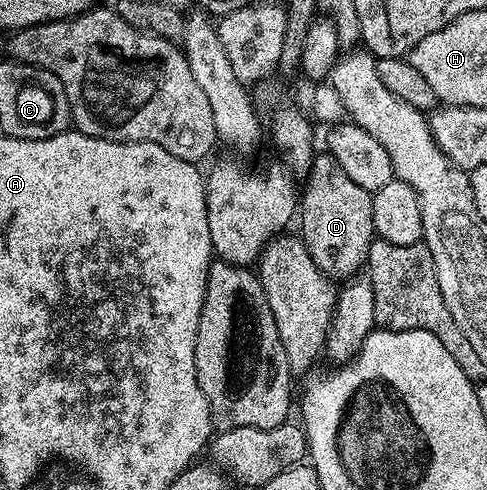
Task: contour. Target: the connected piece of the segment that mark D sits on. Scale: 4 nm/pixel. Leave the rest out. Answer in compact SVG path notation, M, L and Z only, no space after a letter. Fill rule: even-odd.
M317 153L304 180L305 191L299 195L299 237L311 253L311 261L329 279L352 279L368 264L369 250L375 238L373 230L373 196L363 185L355 185L347 172L328 153Z

